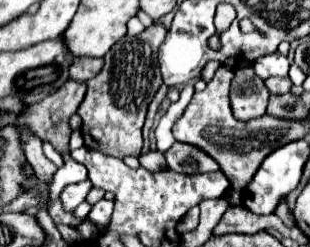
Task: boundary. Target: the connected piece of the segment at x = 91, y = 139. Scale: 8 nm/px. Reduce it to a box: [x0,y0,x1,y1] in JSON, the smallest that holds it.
[77,21,167,159]

